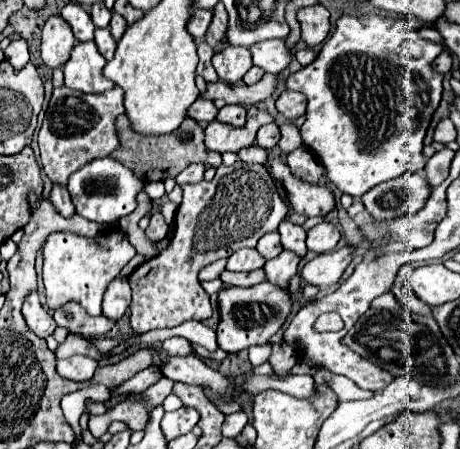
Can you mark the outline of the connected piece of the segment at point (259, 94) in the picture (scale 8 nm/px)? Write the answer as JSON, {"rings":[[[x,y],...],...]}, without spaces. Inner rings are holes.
{"rings":[[[265,74],[261,78],[261,82],[257,82],[255,86],[245,86],[245,84],[225,84],[225,82],[215,82],[215,84],[207,84],[207,92],[201,94],[203,98],[209,100],[217,100],[223,98],[227,104],[241,104],[241,106],[255,106],[263,100],[267,100],[269,96],[275,94],[277,90],[277,82],[279,78],[273,74]]]}

